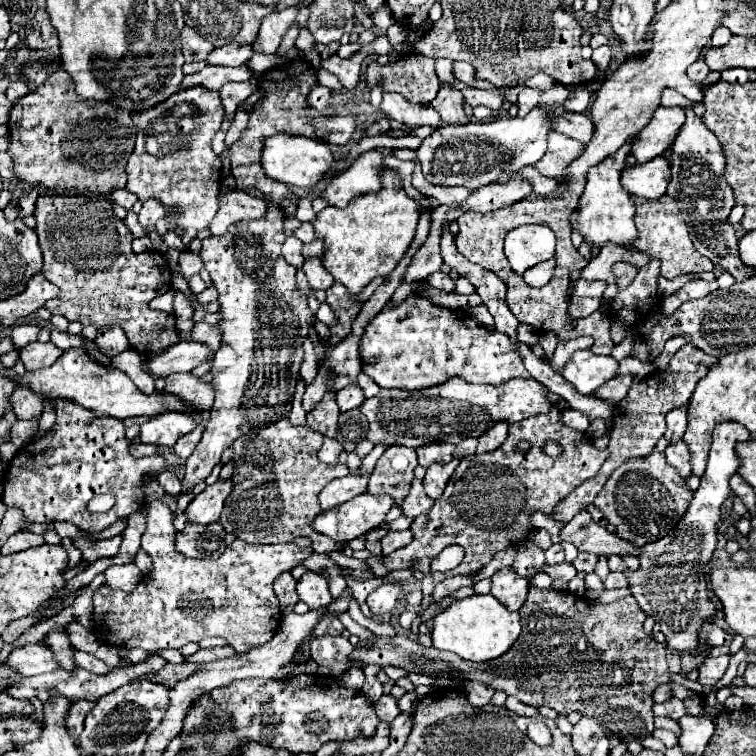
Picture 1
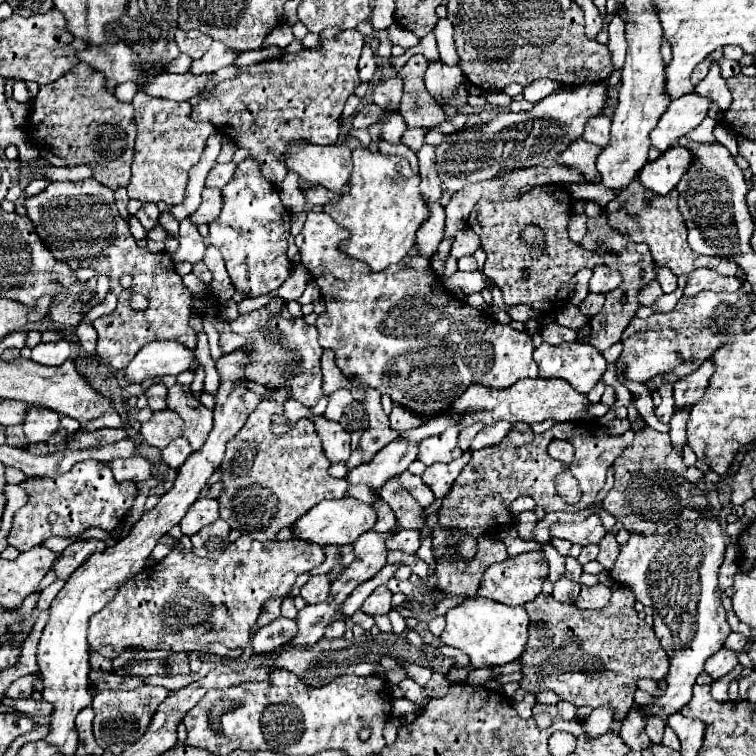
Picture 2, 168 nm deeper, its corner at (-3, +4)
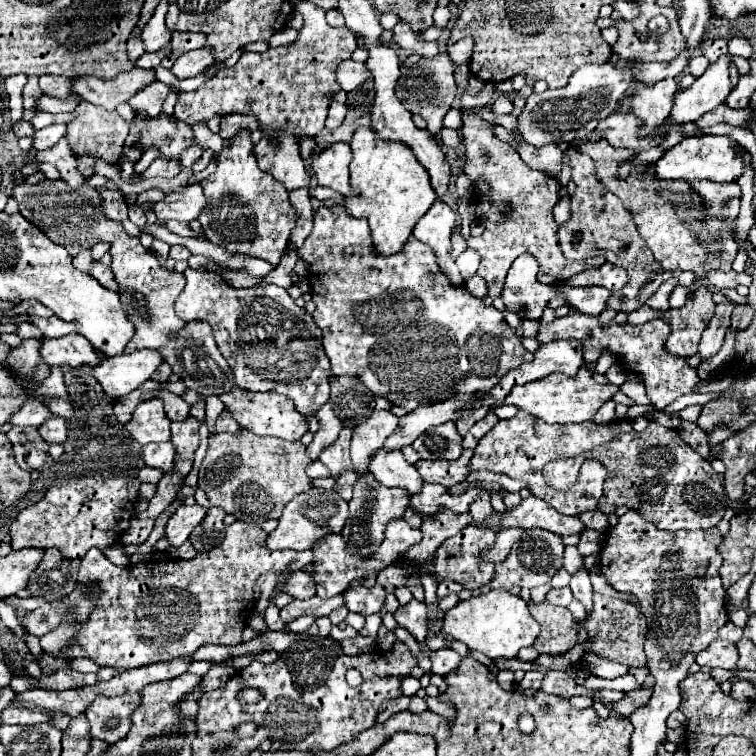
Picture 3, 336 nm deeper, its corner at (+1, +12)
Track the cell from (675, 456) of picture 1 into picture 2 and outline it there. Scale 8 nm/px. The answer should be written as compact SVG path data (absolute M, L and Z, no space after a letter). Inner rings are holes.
M678 410L672 416L670 422L670 438L672 438L672 446L682 454L684 446L686 446L686 420L690 416L690 410Z

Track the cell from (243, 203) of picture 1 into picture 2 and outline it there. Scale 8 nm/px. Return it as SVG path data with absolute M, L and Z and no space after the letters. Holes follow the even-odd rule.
M204 188L202 192L202 204L192 214L194 224L210 224L220 216L222 210L222 190L220 188Z

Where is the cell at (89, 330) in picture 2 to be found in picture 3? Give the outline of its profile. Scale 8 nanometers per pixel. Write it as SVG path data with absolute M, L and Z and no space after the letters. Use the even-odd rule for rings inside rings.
M28 316L26 322L38 326L44 338L60 338L60 336L66 336L66 334L74 332L74 328L70 328L70 324L66 324L64 320L58 320L56 316L52 316L52 318L36 318L36 316Z

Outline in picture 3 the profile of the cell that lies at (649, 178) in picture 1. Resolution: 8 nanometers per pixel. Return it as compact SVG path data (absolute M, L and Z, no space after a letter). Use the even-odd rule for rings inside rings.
M696 136L686 138L674 148L666 150L666 154L656 162L656 176L662 180L712 180L712 182L736 182L746 168L746 162L742 160L744 148L728 138L728 136Z

